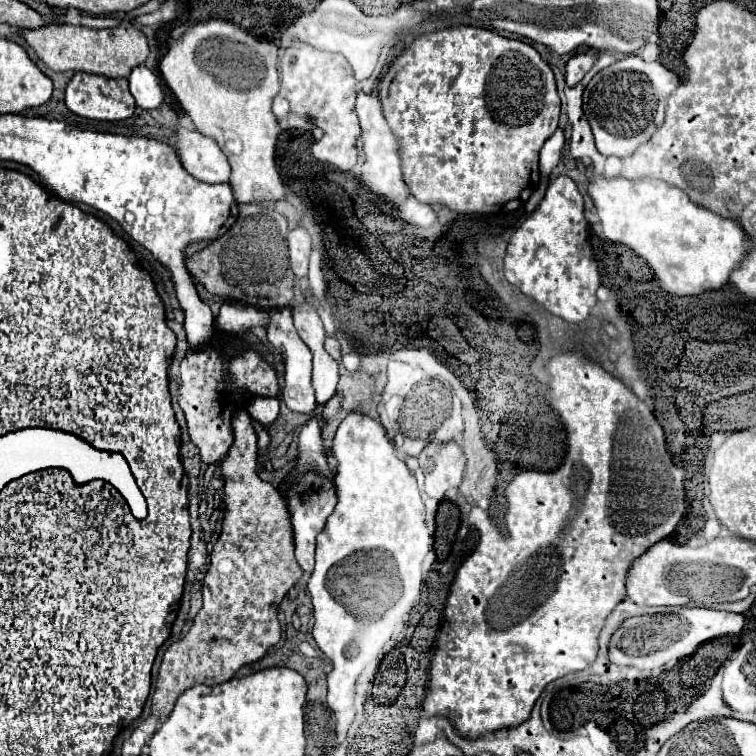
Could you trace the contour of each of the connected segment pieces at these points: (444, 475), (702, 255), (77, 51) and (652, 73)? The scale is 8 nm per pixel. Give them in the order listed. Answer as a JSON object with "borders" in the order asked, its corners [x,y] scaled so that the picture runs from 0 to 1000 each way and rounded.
{"borders":[[[[570,582],[567,587],[560,593],[552,608],[562,627],[562,651],[575,651],[573,659],[583,661],[594,646],[604,646],[610,640],[615,601],[602,582]]],[[[784,230],[784,235],[776,243],[776,254],[790,275],[790,286],[795,291],[800,315],[808,320],[827,323],[848,341],[853,341],[856,349],[864,354],[866,365],[872,368],[874,381],[896,392],[917,392],[917,389],[948,384],[956,376],[962,376],[967,357],[983,344],[983,336],[988,336],[988,325],[993,325],[993,317],[983,312],[983,302],[972,291],[951,288],[938,278],[919,272],[909,262],[909,257],[903,257],[903,251],[885,246],[874,238],[864,238],[864,235],[829,238],[824,233],[800,235]]],[[[163,29],[155,37],[112,37],[112,34],[89,34],[89,32],[62,32],[46,40],[28,40],[36,58],[49,69],[57,85],[73,95],[118,95],[147,103],[165,103],[173,90],[192,82],[197,74],[194,50],[176,32]]],[[[827,74],[784,101],[771,122],[771,148],[782,164],[790,198],[798,206],[835,206],[877,164],[882,130],[896,111],[896,98],[872,82],[853,82],[845,74]]]]}

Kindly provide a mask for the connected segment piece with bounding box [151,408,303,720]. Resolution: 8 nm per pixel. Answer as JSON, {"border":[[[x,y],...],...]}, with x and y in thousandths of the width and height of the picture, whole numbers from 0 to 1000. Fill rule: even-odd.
{"border":[[[313,542],[306,558],[311,585],[292,614],[300,664],[295,701],[282,722],[279,749],[269,765],[269,804],[247,841],[226,852],[216,868],[200,931],[200,944],[208,952],[226,944],[231,926],[247,910],[258,905],[295,905],[319,881],[345,873],[372,844],[366,804],[382,778],[401,762],[390,743],[388,701],[374,656],[340,630],[340,574],[327,542]]]}

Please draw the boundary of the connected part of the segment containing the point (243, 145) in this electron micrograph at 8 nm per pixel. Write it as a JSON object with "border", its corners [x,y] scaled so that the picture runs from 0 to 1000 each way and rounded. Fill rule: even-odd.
{"border":[[[276,26],[253,34],[224,69],[210,79],[210,95],[218,111],[231,124],[239,146],[250,151],[255,167],[287,185],[290,196],[306,217],[306,251],[311,265],[340,267],[340,265],[374,265],[377,246],[364,220],[364,190],[372,177],[366,156],[358,148],[358,135],[369,124],[369,95],[366,95],[366,61],[348,56],[319,40],[316,34],[298,26]]]}

